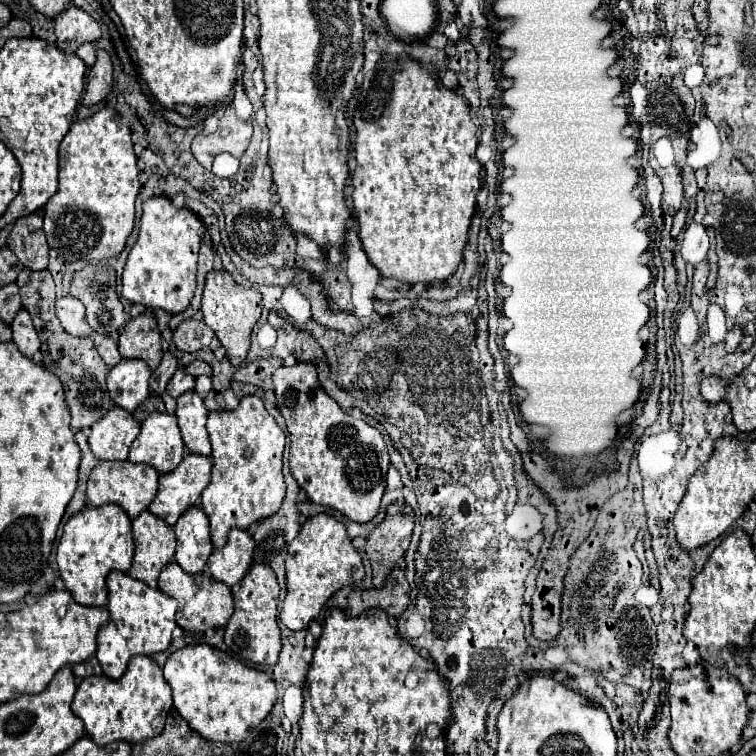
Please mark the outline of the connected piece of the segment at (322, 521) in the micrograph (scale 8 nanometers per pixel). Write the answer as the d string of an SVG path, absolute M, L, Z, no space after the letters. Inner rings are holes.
M319 513L301 527L299 535L287 549L287 595L281 609L281 623L291 631L305 629L323 609L327 599L343 585L357 587L363 577L363 561L355 547L351 545L345 525L327 513Z

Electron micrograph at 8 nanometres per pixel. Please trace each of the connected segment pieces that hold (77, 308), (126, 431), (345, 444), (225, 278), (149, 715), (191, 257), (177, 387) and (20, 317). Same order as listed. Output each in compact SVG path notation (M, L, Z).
M73 295L59 297L55 303L55 309L57 309L57 317L67 333L71 333L71 335L89 335L91 333L91 327L87 325L87 321L83 321L85 307L77 297L73 297Z
M113 407L105 417L91 425L89 447L97 459L119 459L125 461L133 439L139 435L139 421L121 409Z
M311 363L279 367L273 373L273 385L277 409L291 435L289 467L299 487L313 503L337 509L355 523L369 523L379 513L387 485L389 455L383 435L365 421L345 413L319 387L317 371Z
M221 269L221 271L209 271L205 277L205 291L201 301L203 321L215 331L221 345L227 349L227 359L233 367L237 367L247 357L249 349L249 335L257 319L261 317L261 293L253 289L245 289L239 283L233 281L233 277Z
M135 655L121 679L109 679L105 675L85 677L73 699L73 713L83 719L87 735L101 747L113 741L137 743L159 735L171 707L171 687L163 679L161 667L147 655Z
M149 197L143 201L143 215L141 215L141 229L137 243L129 251L125 271L123 271L123 297L131 303L141 303L153 309L165 309L167 313L181 313L187 309L189 301L195 293L195 273L197 273L197 253L199 253L199 217L189 211L187 207L177 209L171 199L167 197Z
M179 369L179 371L171 377L171 381L169 381L169 385L167 385L167 393L177 399L179 395L183 395L185 391L191 391L193 387L195 387L195 377L189 375L189 373L185 373L183 369Z
M19 309L19 313L15 315L15 319L11 323L11 329L13 329L13 341L19 347L19 351L25 357L33 357L39 351L41 341L39 341L35 327L33 327L31 315L25 309Z

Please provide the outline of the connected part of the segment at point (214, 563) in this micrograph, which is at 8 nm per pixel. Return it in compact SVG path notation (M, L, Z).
M231 529L227 545L215 549L207 561L211 577L223 581L225 585L237 585L251 567L255 541L245 529Z

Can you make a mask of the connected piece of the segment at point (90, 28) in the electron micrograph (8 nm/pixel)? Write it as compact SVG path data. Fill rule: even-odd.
M69 5L55 17L55 35L61 51L75 53L81 43L97 41L101 37L101 27L87 11Z

